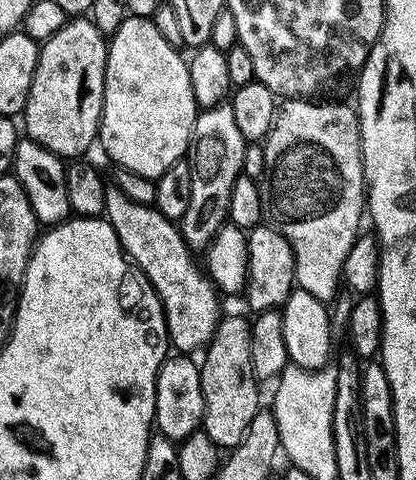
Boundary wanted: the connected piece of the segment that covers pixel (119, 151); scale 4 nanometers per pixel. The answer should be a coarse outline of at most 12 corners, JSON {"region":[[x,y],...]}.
{"region":[[153,19],[111,37],[100,148],[156,182],[186,160],[189,61]]}

